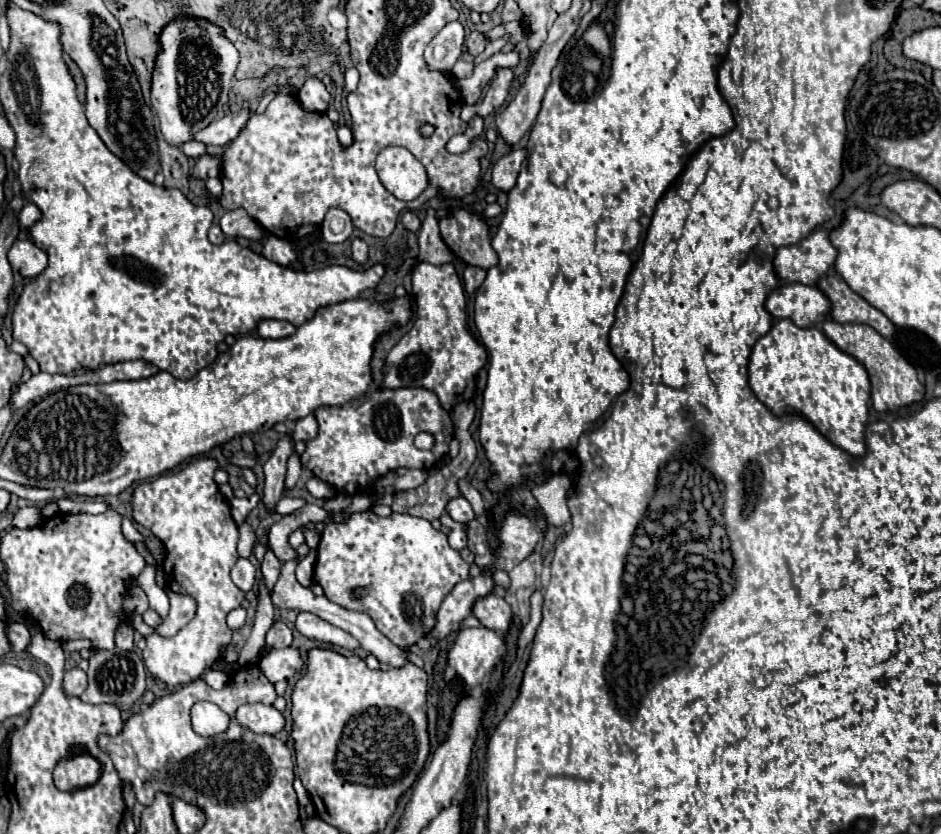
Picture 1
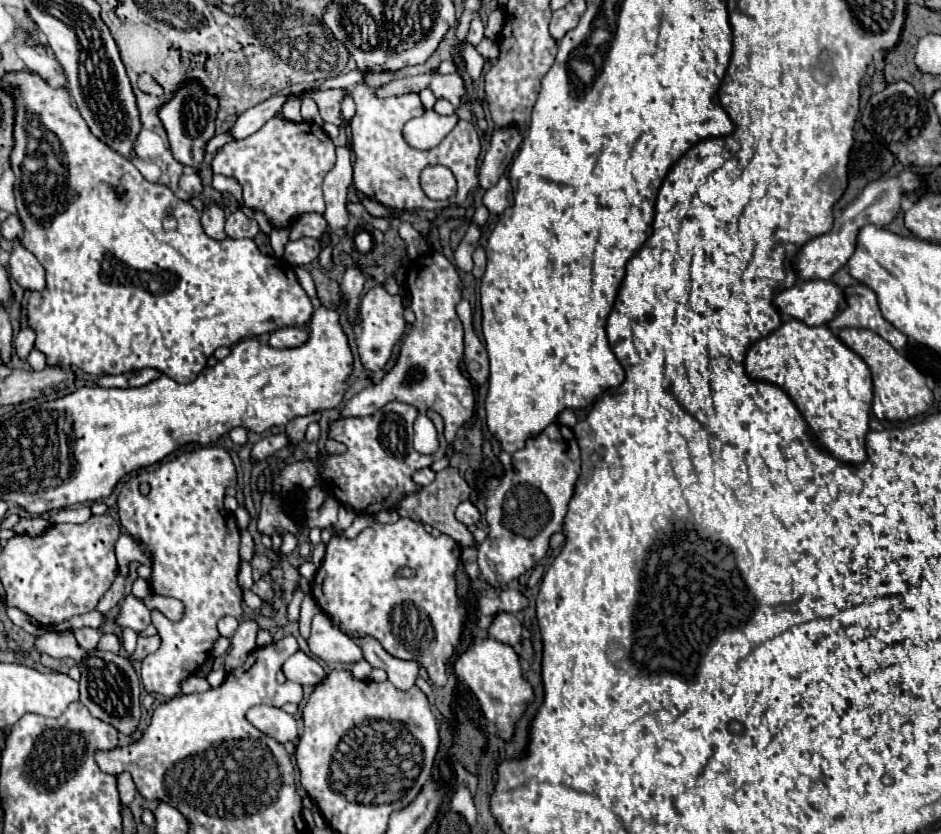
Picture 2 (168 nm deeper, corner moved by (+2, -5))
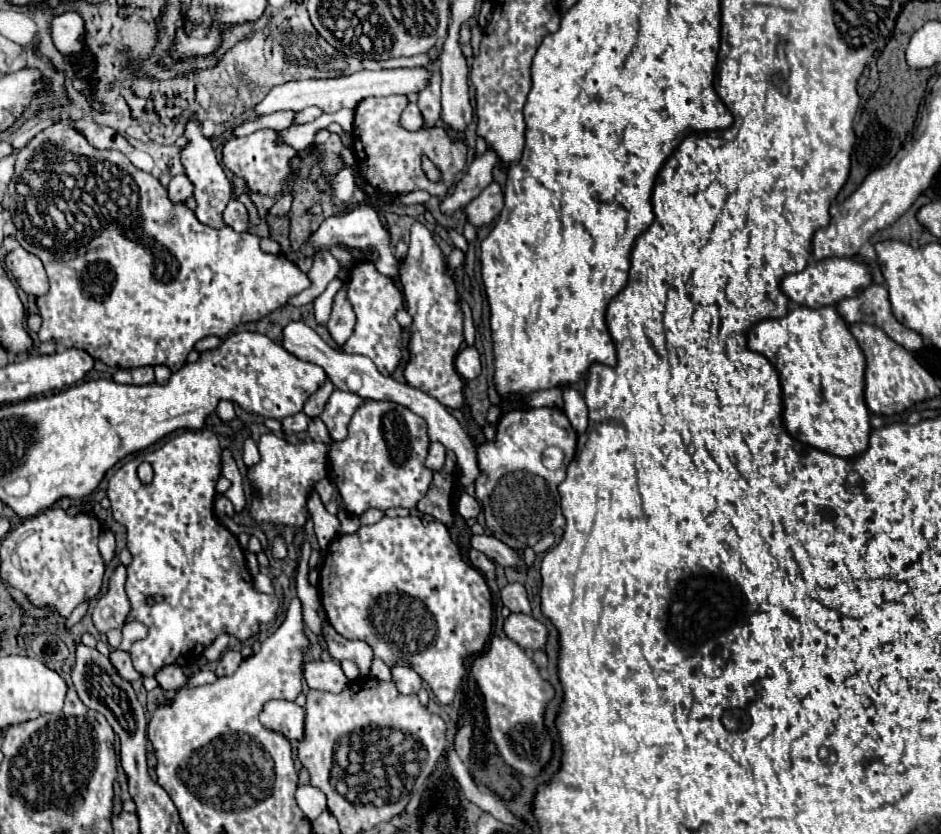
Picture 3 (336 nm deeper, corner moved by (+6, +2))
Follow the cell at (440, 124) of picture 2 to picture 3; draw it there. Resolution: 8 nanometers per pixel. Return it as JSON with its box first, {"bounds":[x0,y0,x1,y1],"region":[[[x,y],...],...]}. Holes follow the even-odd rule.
{"bounds":[401,104,425,132],"region":[[[409,104],[401,114],[401,126],[405,130],[409,130],[409,132],[415,132],[415,130],[421,130],[423,124],[425,124],[425,120],[423,120],[423,114],[421,114],[419,106],[417,104]]]}

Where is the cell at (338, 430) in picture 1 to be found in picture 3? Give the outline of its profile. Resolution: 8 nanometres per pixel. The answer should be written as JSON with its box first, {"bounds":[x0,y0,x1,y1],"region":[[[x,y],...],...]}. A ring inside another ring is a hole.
{"bounds":[329,402,433,516],"region":[[[365,402],[349,422],[345,442],[335,442],[329,450],[329,474],[335,482],[343,506],[361,516],[369,508],[403,506],[413,510],[425,496],[433,472],[423,466],[429,450],[425,420],[395,402]]]}

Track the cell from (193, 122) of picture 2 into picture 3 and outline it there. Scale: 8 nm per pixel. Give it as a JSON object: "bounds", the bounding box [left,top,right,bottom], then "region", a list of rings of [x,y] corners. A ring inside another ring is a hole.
{"bounds":[181,114,231,228],"region":[[[197,114],[189,116],[189,120],[185,124],[185,130],[183,130],[183,136],[187,138],[187,144],[181,148],[181,162],[185,166],[185,174],[189,176],[189,180],[195,186],[195,200],[197,200],[195,214],[197,214],[197,220],[211,226],[211,228],[223,228],[225,222],[223,222],[221,214],[223,214],[227,202],[231,200],[231,184],[225,178],[225,172],[215,158],[215,150],[211,146],[211,140],[205,138],[203,132],[201,132],[201,122],[199,122]]]}

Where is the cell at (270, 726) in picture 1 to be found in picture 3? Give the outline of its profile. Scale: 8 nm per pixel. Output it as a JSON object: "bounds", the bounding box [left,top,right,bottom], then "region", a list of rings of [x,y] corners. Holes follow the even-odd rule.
{"bounds":[259,700,305,740],"region":[[[269,700],[261,708],[259,718],[261,718],[261,724],[271,732],[279,732],[289,740],[301,740],[303,738],[305,710],[301,706],[297,706],[295,702]]]}

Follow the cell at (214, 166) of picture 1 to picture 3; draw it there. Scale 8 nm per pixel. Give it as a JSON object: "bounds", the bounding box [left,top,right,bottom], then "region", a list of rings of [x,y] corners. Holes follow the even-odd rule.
{"bounds":[169,174,193,202],"region":[[[177,174],[169,182],[169,198],[173,202],[185,202],[193,194],[193,182],[185,174]]]}

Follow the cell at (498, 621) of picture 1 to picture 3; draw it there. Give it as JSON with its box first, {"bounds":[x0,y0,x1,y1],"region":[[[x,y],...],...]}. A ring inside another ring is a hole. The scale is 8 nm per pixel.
{"bounds":[503,614,547,650],"region":[[[511,614],[503,624],[503,632],[525,650],[543,650],[547,642],[547,628],[527,614]]]}

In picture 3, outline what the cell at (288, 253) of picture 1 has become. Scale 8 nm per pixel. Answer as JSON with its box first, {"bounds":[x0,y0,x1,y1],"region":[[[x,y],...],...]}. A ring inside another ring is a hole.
{"bounds":[307,204,399,278],"region":[[[363,204],[355,210],[349,210],[341,216],[331,216],[327,218],[315,232],[309,234],[307,238],[307,244],[315,246],[315,248],[323,248],[323,246],[335,246],[335,244],[341,244],[341,246],[347,246],[347,248],[369,248],[369,246],[375,246],[376,250],[379,250],[379,260],[376,261],[375,266],[383,276],[389,276],[393,278],[399,270],[399,262],[391,256],[391,250],[389,250],[389,230],[385,224],[381,224],[381,218],[377,214],[377,210],[369,204]]]}

